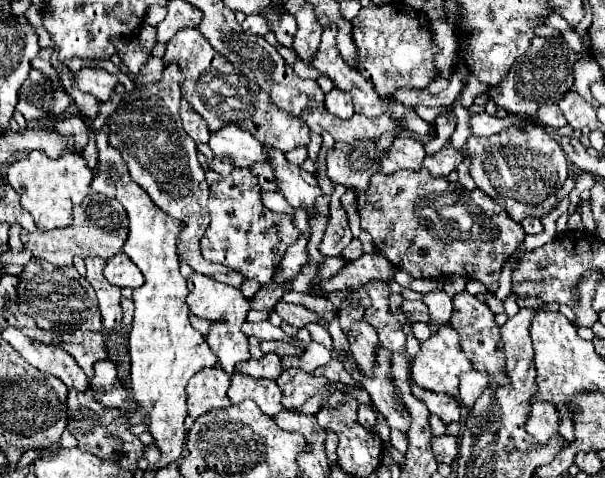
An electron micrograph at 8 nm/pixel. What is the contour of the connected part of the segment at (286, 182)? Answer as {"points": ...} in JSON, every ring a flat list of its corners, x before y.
{"points":[[264,146,264,150,268,152,268,164,274,170,274,178,278,184,278,190,282,192,282,196,292,204,292,206,306,206,308,216,314,216,314,200,322,194,316,182,314,174,304,172,300,166,292,166,290,162,286,162,284,152,280,152,278,148,268,148]]}

